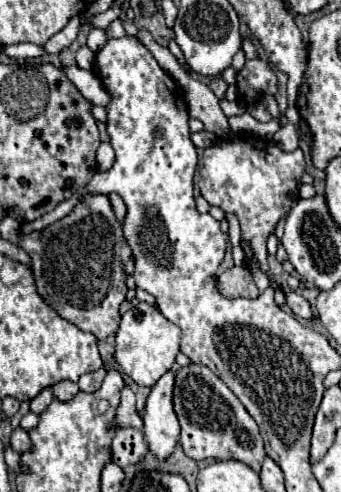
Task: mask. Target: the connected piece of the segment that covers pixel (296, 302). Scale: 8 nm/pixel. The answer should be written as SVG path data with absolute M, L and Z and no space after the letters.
M286 292L286 304L292 308L292 312L294 312L298 318L314 320L314 314L312 314L312 310L310 310L308 300L302 298L300 294L296 294L296 292Z

